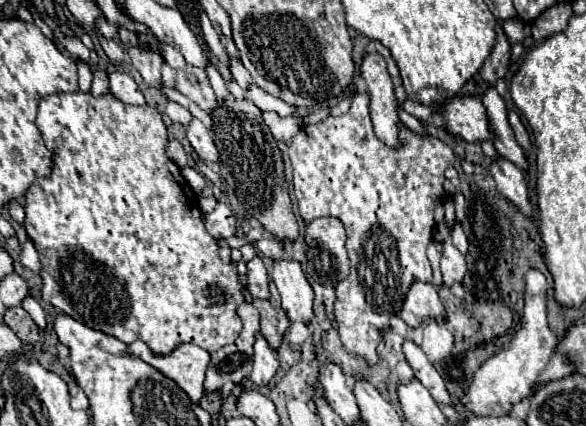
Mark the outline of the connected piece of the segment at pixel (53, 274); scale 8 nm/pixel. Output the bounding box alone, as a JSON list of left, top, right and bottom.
[23,92,243,354]

